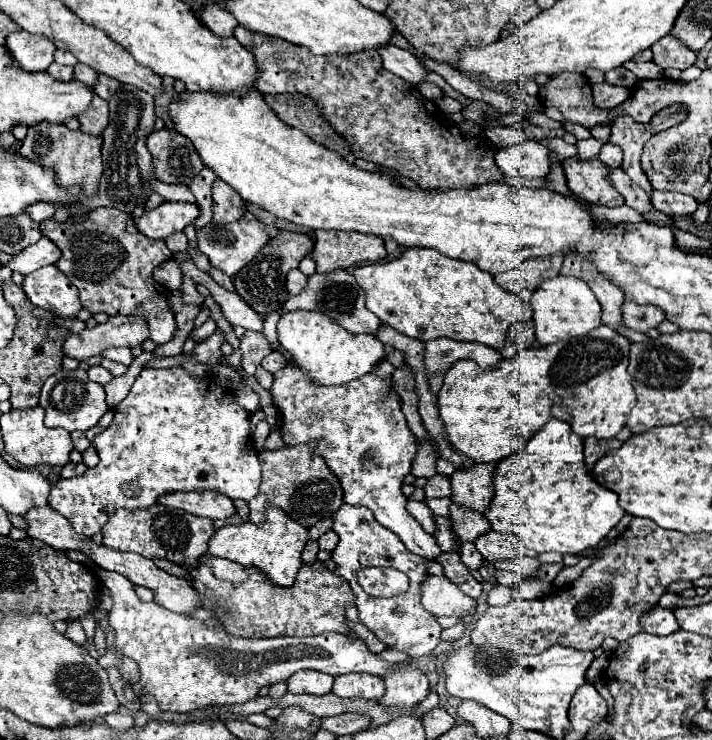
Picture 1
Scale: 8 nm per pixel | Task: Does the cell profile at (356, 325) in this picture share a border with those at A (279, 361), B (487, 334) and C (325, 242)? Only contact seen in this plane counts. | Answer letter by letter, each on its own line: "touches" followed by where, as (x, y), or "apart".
A: apart
B: touches (372, 312)
C: touches (331, 271)

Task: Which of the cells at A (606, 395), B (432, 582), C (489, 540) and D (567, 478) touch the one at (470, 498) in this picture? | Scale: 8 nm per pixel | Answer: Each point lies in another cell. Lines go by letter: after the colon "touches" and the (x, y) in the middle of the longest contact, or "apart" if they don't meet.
A: touches (483, 462)
B: apart
C: apart
D: touches (492, 487)

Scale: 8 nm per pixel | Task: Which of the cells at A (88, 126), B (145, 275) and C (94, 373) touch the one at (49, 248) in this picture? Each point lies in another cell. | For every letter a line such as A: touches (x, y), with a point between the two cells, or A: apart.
A: apart
B: touches (56, 247)
C: apart

